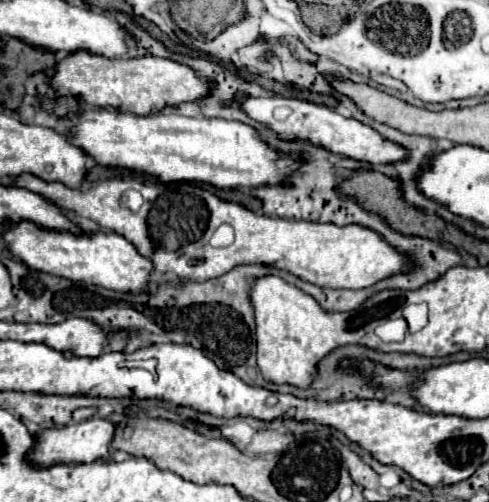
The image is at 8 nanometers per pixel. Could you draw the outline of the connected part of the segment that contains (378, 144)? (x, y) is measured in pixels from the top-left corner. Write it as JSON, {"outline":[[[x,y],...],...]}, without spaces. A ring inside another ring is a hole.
{"outline":[[[245,96],[241,102],[233,102],[233,104],[235,106],[239,104],[253,120],[263,122],[265,126],[269,126],[273,132],[277,132],[285,140],[293,140],[293,138],[309,140],[313,144],[319,144],[331,150],[333,154],[343,154],[355,160],[367,160],[373,166],[375,164],[395,164],[395,162],[403,162],[409,158],[409,150],[401,148],[401,144],[393,144],[391,140],[385,140],[377,130],[369,128],[367,124],[353,120],[353,118],[345,118],[329,110],[327,106],[319,106],[319,104],[305,102],[305,100],[283,98],[283,96],[273,96],[273,98]]]}

